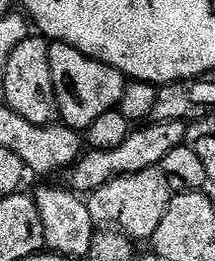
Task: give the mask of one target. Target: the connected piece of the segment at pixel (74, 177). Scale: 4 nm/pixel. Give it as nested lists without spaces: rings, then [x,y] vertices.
[[[164,121],[163,123],[147,122],[137,129],[131,130],[128,141],[119,145],[117,149],[107,151],[87,150],[69,168],[70,182],[68,187],[77,193],[89,193],[108,185],[113,179],[119,179],[132,173],[140,173],[144,169],[158,167],[172,153],[172,149],[183,146],[186,142],[187,124],[180,121]]]

